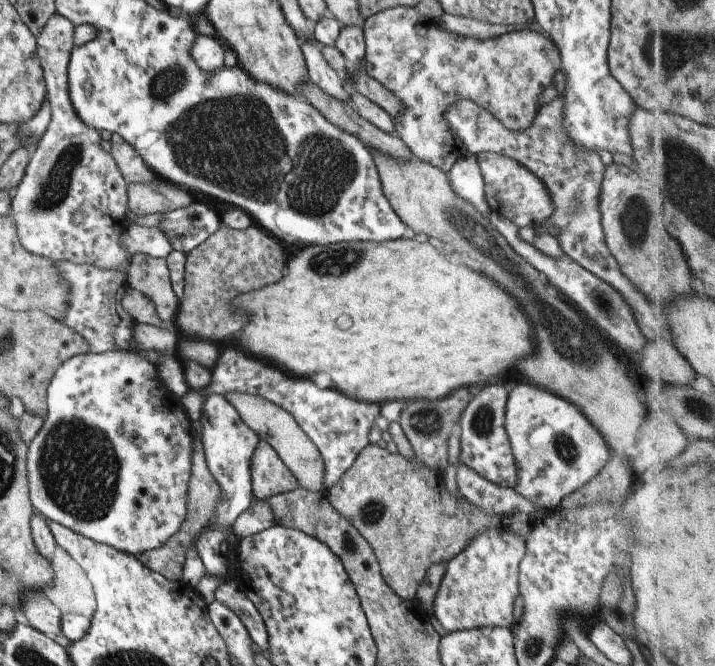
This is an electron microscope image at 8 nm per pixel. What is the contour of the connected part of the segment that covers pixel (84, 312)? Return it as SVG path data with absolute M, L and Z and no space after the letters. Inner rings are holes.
M59 261L53 264L62 281L70 286L68 307L61 322L76 330L88 342L89 352L131 351L145 357L150 363L158 362L158 356L153 351L141 351L132 344L132 326L135 322L120 306L120 298L127 286L125 273L85 263L78 265L69 261Z

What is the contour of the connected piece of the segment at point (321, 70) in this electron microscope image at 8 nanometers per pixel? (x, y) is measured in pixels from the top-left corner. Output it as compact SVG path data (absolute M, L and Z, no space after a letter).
M297 38L300 42L300 49L304 58L304 65L306 68L306 78L313 84L317 85L323 92L330 94L331 96L337 97L337 100L343 101L344 103L350 104L349 92L345 90L340 78L340 74L336 73L328 64L325 62L323 55L321 54L321 44L317 39L301 39Z

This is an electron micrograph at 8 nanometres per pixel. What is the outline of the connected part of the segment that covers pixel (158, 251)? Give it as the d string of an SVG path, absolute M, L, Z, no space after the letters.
M129 223L120 235L120 243L130 258L133 253L143 253L165 259L173 252L170 240L160 226L147 228Z

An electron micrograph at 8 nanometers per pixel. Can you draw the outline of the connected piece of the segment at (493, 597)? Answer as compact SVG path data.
M501 526L499 531L489 531L476 535L468 545L453 558L448 558L441 582L432 600L433 618L439 621L447 633L483 627L512 627L513 602L518 594L518 564L525 554L524 540L511 534Z

